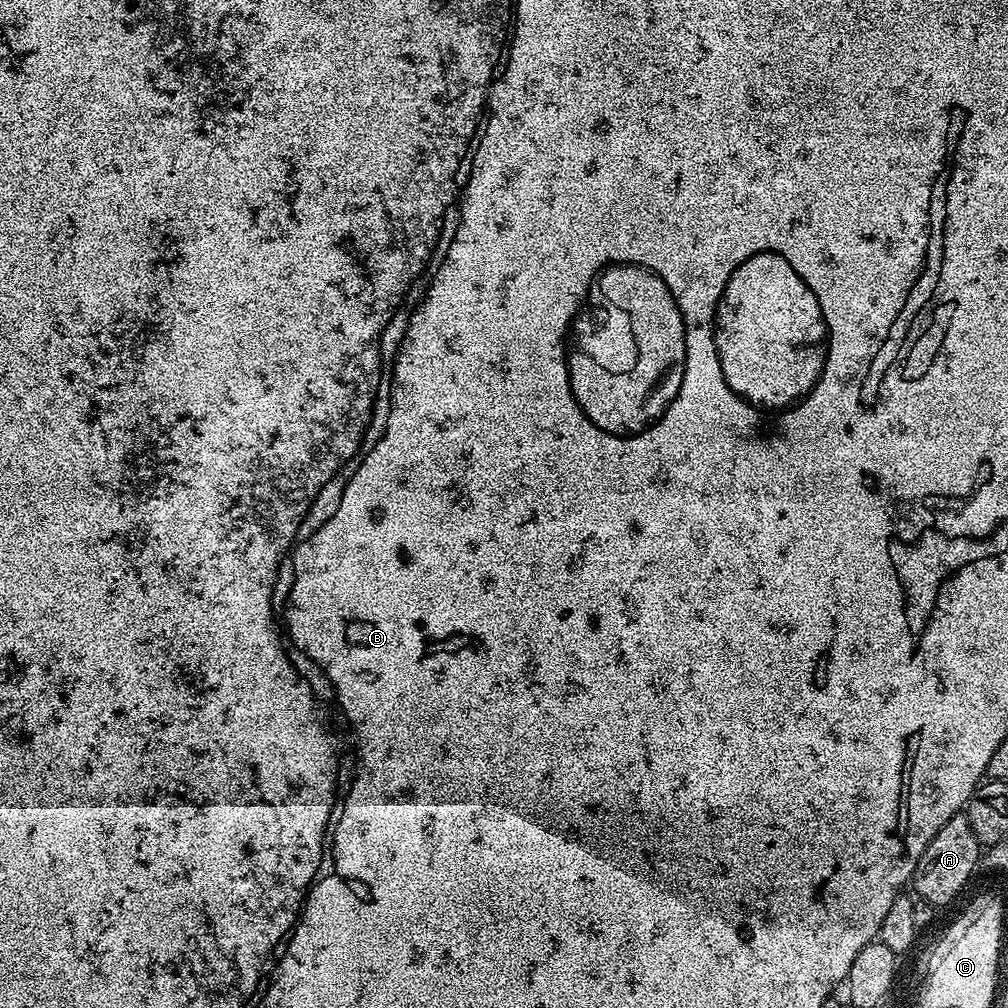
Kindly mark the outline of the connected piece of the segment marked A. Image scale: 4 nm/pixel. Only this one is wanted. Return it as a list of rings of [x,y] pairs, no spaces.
[[[962,814],[952,816],[934,838],[930,846],[922,850],[922,858],[916,867],[914,885],[921,901],[926,904],[943,906],[948,904],[968,884],[968,879],[976,872],[976,863],[982,860],[982,845],[974,834],[967,817]]]

